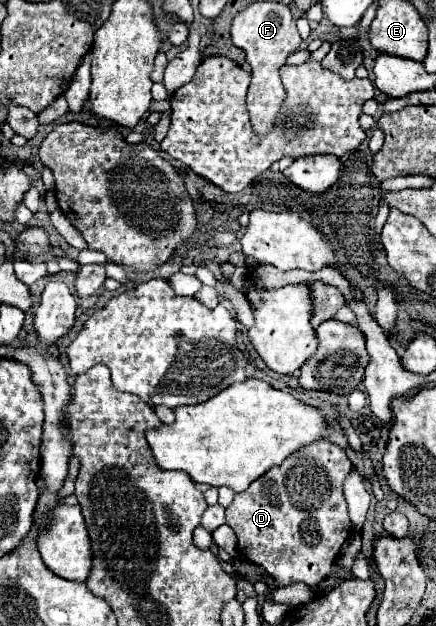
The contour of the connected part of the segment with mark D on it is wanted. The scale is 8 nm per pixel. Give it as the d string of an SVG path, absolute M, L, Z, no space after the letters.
M318 440L286 458L282 466L276 466L258 480L254 480L248 490L234 494L232 504L226 508L226 524L234 528L240 552L250 562L262 566L270 576L274 576L278 586L288 586L296 582L304 582L308 586L320 584L330 574L330 566L338 550L352 534L352 524L344 498L344 480L350 476L352 468L354 466L350 458L340 446L328 440Z

